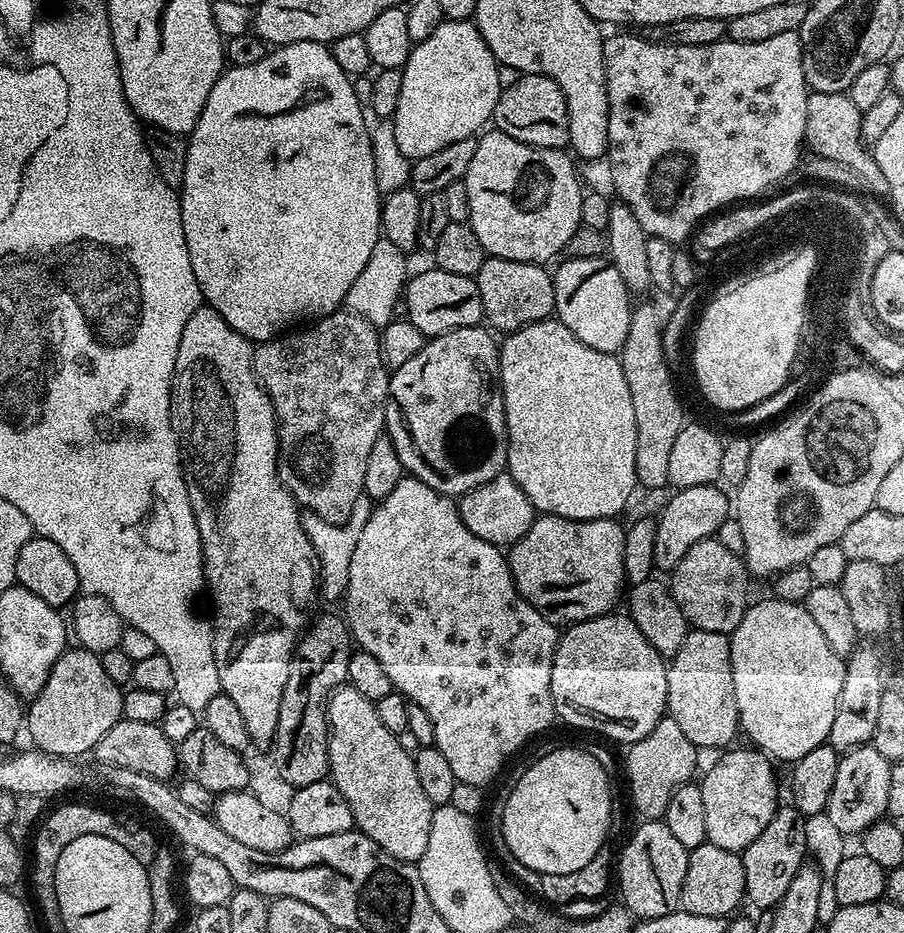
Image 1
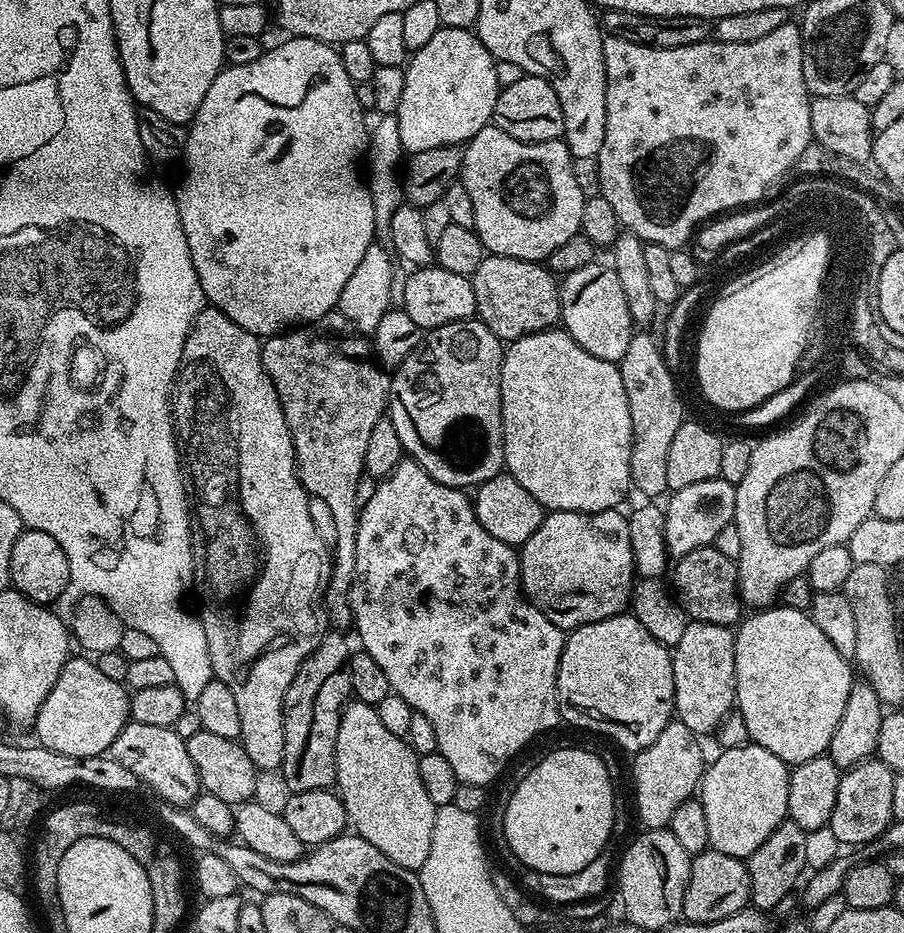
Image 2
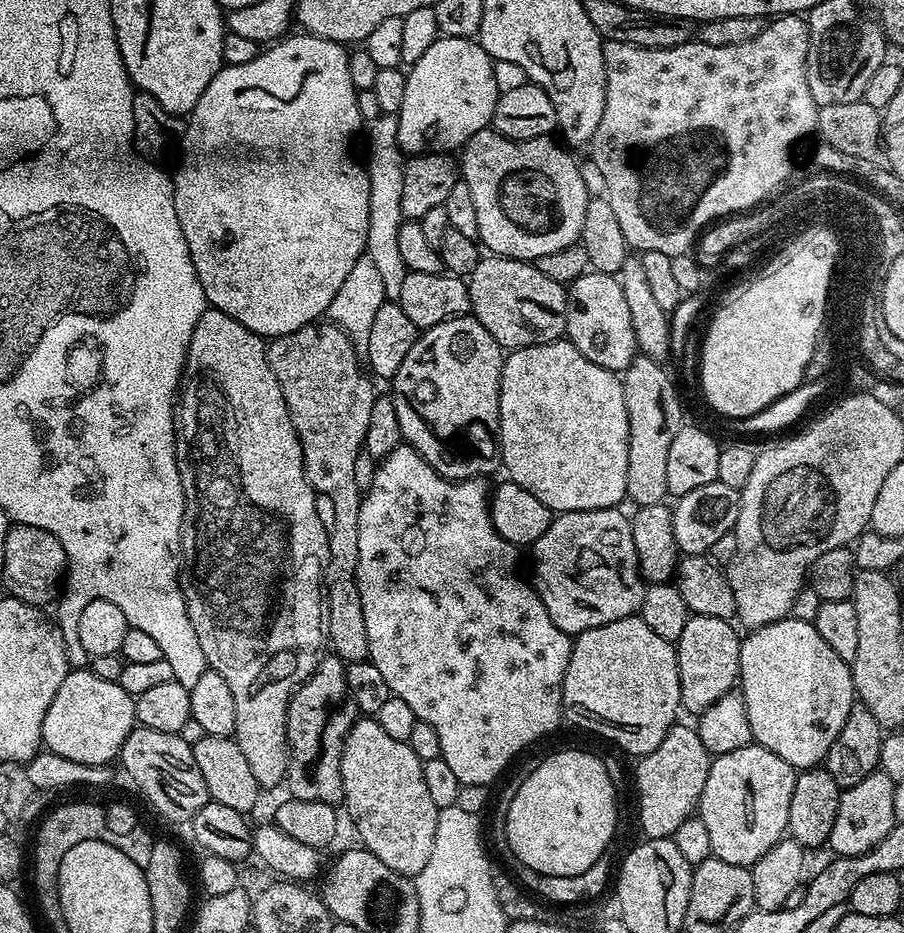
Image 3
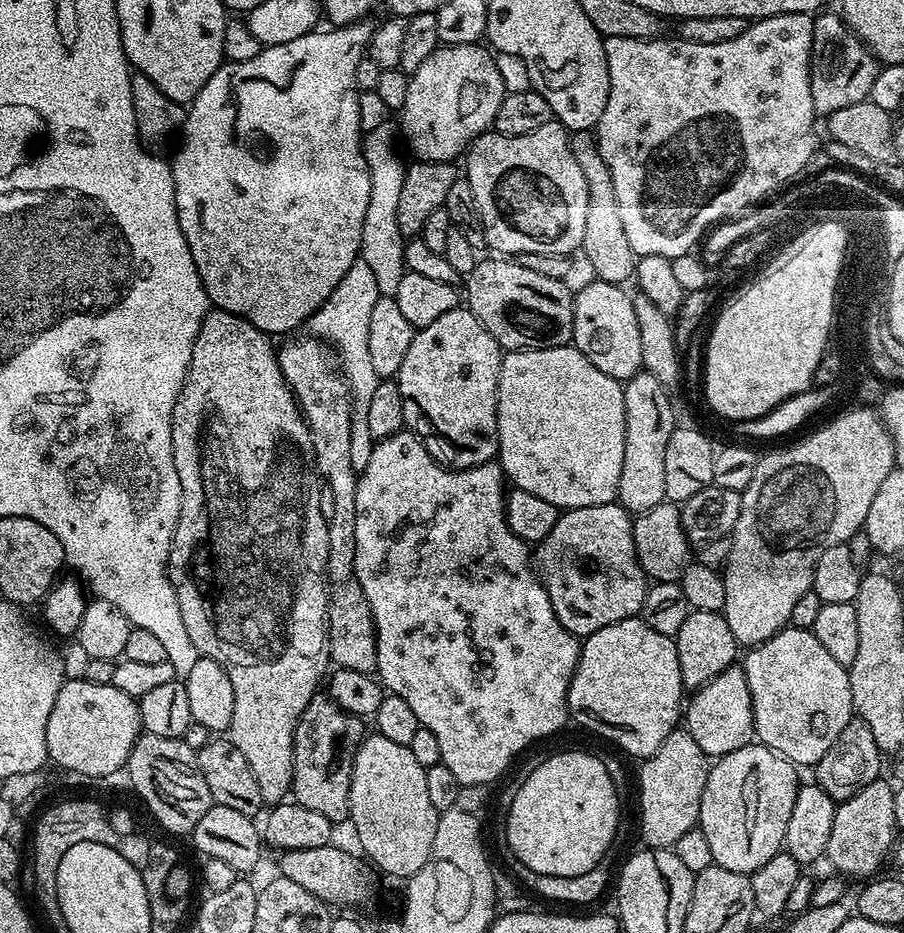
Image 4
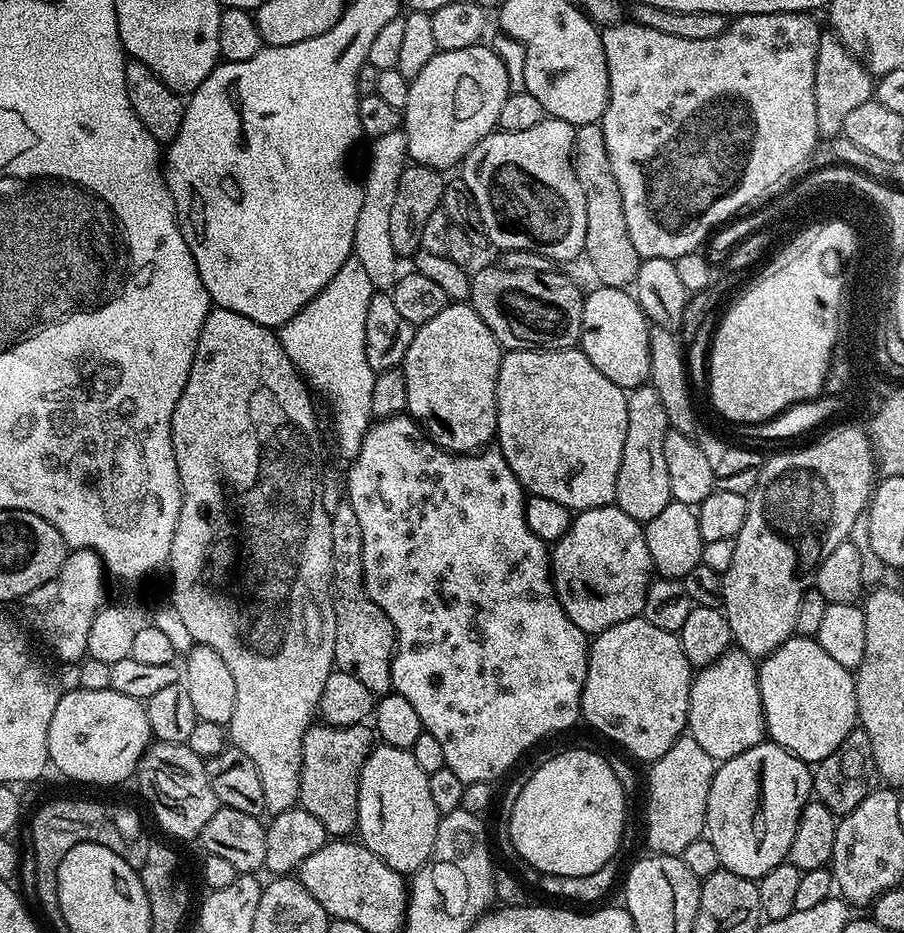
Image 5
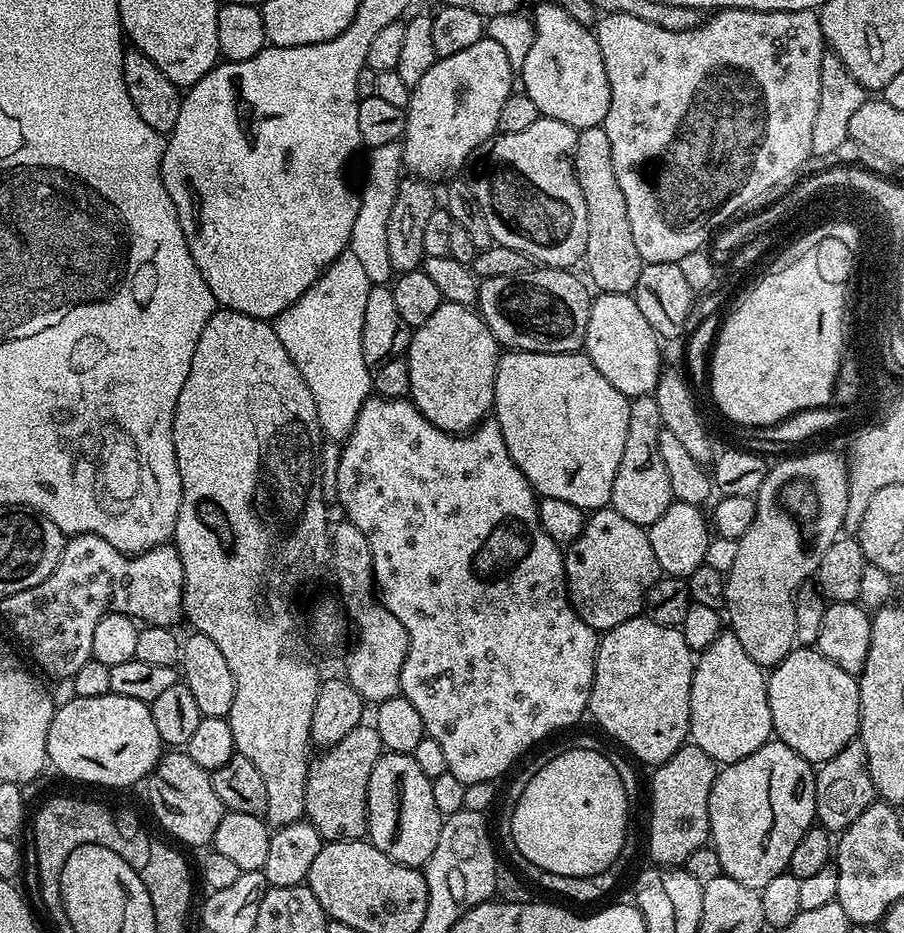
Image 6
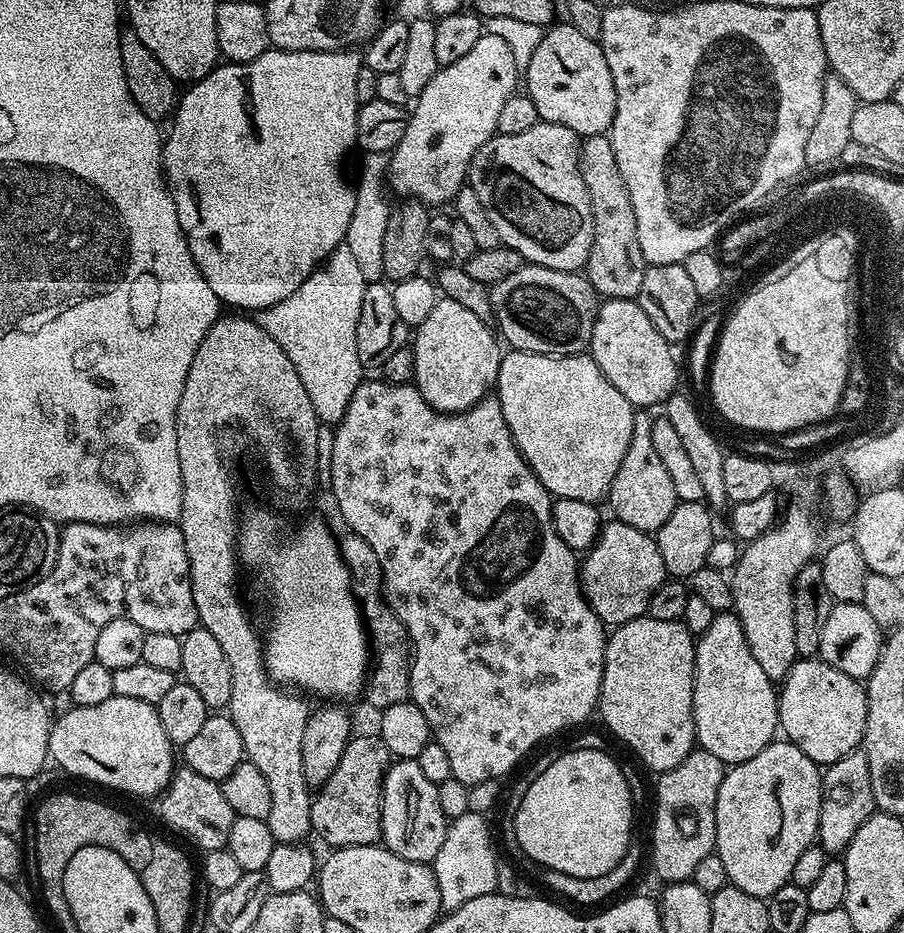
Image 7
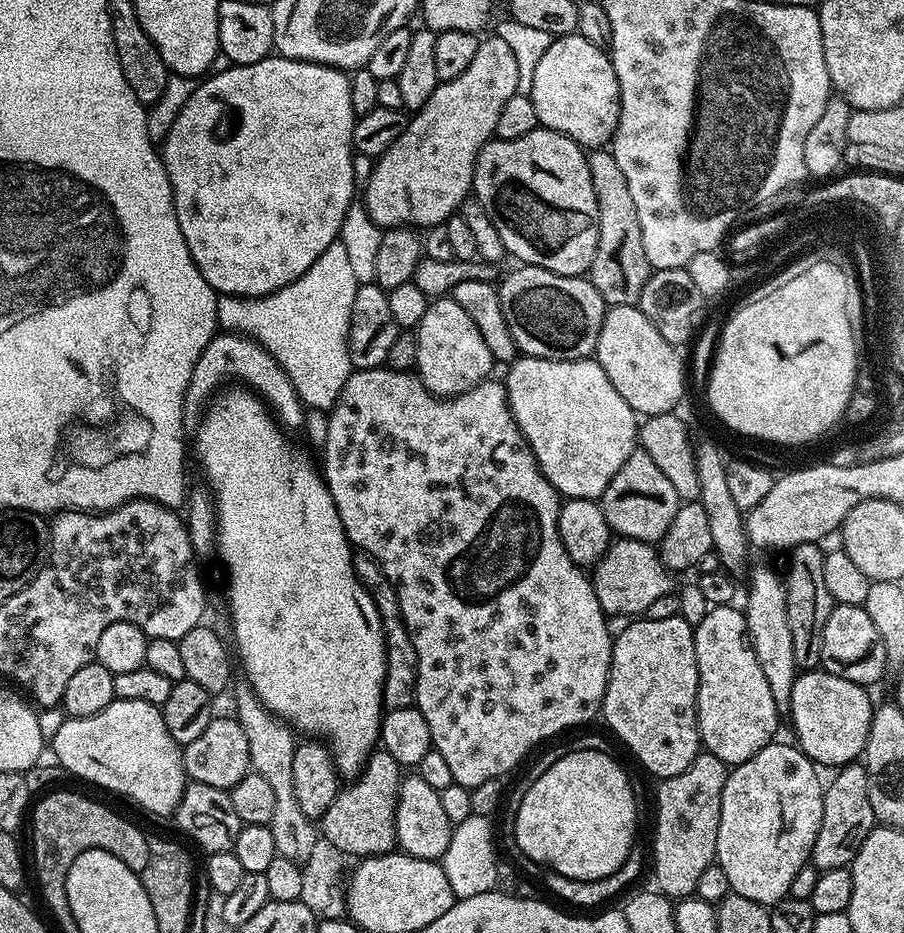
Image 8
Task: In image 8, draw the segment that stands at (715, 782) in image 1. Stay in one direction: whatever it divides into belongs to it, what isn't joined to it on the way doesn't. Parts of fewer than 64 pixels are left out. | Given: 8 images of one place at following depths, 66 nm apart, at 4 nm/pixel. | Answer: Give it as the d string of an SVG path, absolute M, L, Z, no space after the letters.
M769 743L764 749L758 751L752 758L742 764L735 765L726 778L726 786L722 790L722 810L720 811L720 821L718 822L718 842L716 843L715 863L722 866L726 873L726 878L730 881L732 892L742 898L750 898L750 902L758 902L765 906L771 906L783 900L789 895L791 883L794 876L811 861L812 847L818 838L818 826L822 826L822 810L824 809L825 785L820 784L819 769L811 759L797 745Z

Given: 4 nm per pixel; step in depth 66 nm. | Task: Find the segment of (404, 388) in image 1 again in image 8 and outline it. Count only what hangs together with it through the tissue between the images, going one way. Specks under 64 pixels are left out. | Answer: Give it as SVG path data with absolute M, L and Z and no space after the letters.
M451 298L433 299L414 335L418 346L415 371L435 396L457 396L493 375L494 361L482 333L474 326L470 314Z

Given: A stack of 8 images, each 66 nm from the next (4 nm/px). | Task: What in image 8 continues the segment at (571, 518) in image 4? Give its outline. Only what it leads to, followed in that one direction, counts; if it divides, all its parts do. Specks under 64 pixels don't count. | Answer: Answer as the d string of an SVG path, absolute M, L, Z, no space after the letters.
M613 539L604 557L591 569L590 579L604 615L609 618L643 617L657 598L669 595L673 591L673 577L664 567L659 551L641 540Z

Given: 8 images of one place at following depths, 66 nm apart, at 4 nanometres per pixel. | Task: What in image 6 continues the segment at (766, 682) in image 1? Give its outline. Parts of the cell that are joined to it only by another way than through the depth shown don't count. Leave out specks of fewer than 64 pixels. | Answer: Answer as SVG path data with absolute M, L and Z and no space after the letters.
M797 646L782 662L767 673L770 718L773 719L772 730L777 741L784 743L813 766L819 766L825 760L834 758L838 750L845 748L857 739L860 731L860 686L857 677L842 670L830 662L821 652L812 646Z

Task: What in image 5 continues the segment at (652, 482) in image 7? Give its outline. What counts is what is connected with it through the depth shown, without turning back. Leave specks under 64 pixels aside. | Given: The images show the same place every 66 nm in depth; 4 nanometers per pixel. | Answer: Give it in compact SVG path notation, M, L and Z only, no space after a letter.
M651 383L641 384L640 387L631 389L627 393L628 405L626 406L626 442L622 450L622 462L618 466L616 479L616 507L630 514L630 518L647 522L656 517L661 510L672 501L670 490L670 474L666 474L666 454L662 454L666 447L666 434L670 431L666 406L662 406L662 398L658 398L658 390L654 390Z

